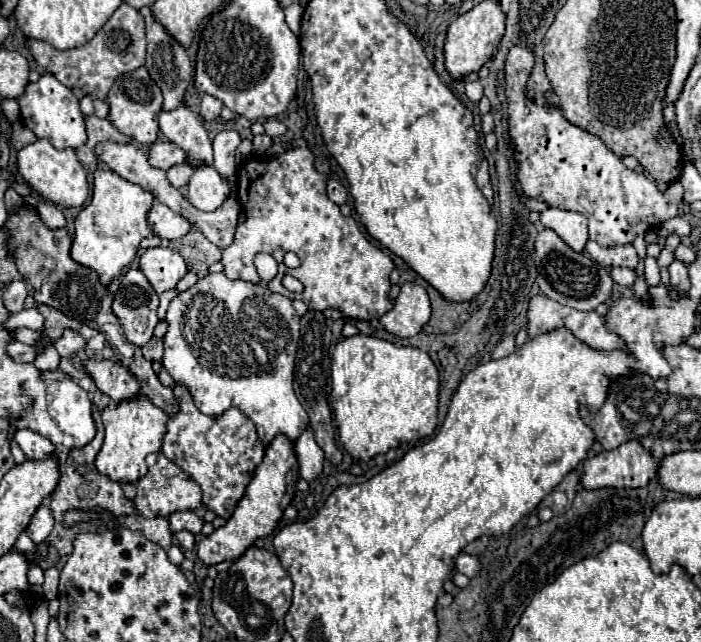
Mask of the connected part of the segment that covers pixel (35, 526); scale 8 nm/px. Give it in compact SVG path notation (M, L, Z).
M43 502L43 504L37 508L37 512L33 514L33 518L31 518L31 522L29 522L29 526L27 526L25 532L27 532L27 536L29 536L35 544L41 544L41 542L45 542L47 536L51 534L53 524L55 524L55 520L53 520L53 514L51 514L49 502Z

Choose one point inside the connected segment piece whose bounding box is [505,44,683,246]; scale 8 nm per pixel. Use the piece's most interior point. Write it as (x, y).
(559, 163)

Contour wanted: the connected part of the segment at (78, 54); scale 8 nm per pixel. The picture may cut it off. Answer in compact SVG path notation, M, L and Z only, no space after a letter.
M121 4L115 14L103 24L103 28L89 40L87 44L79 48L69 48L69 50L57 50L49 42L33 40L27 38L27 48L35 62L45 68L49 74L53 74L61 84L67 88L79 86L87 96L93 100L107 100L107 94L121 74L133 72L145 64L145 50L147 50L147 40L145 40L145 22L139 10L131 8L129 4Z

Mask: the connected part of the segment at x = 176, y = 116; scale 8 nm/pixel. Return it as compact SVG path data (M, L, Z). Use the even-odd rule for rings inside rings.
M185 102L179 106L179 110L163 110L159 114L159 128L173 144L187 152L193 166L213 162L213 148L203 122Z

